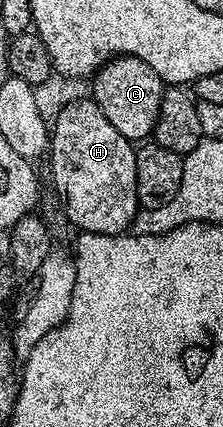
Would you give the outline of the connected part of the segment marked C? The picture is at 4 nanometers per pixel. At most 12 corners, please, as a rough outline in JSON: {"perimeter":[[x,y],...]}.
{"perimeter":[[115,56],[92,99],[131,143],[153,134],[164,83],[148,63]]}

